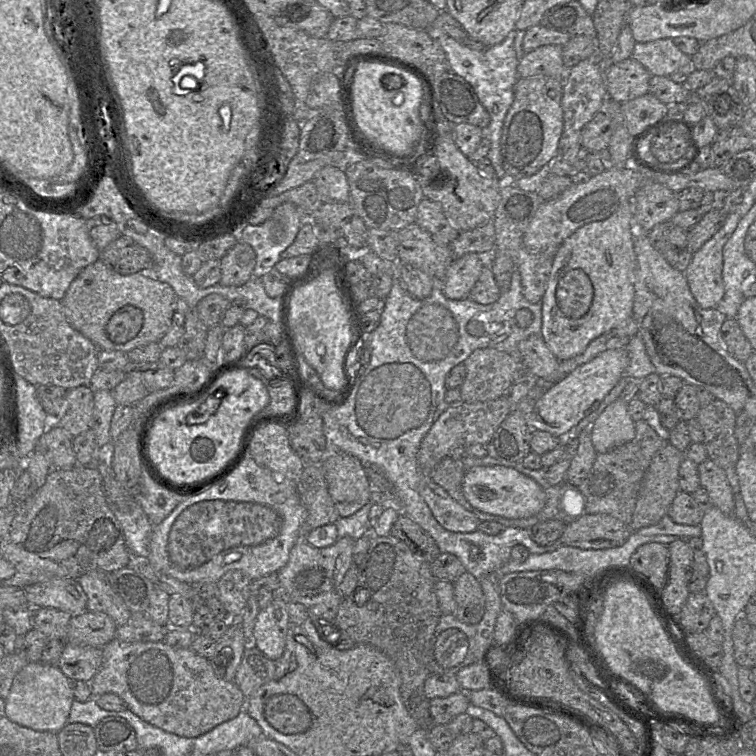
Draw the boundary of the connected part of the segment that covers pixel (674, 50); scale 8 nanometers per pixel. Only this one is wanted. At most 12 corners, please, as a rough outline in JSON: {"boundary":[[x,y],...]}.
{"boundary":[[672,39],[635,43],[631,58],[651,76],[691,65]]}

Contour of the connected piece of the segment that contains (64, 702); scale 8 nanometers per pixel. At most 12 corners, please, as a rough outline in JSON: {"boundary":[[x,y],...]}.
{"boundary":[[29,662],[13,679],[5,716],[58,733],[73,700],[57,665]]}

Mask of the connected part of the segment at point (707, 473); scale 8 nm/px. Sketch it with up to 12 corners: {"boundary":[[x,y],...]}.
{"boundary":[[708,458],[697,469],[711,505],[733,515],[725,470]]}

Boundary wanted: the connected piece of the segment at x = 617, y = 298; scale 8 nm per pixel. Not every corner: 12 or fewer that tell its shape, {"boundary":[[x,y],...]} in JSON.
{"boundary":[[632,201],[559,247],[541,335],[559,361],[632,317]]}

